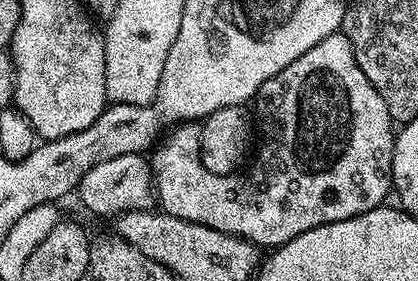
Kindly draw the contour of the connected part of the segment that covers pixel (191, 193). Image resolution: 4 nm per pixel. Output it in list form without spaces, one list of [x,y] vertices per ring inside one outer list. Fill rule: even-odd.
[[[343,31],[322,38],[322,42],[310,46],[302,58],[290,62],[290,66],[274,74],[274,78],[262,82],[254,97],[255,104],[254,120],[258,125],[260,153],[248,176],[212,176],[210,170],[202,166],[199,123],[181,122],[167,133],[169,136],[165,140],[163,137],[155,145],[150,163],[154,196],[163,211],[195,224],[222,230],[222,234],[241,236],[261,249],[275,250],[306,230],[361,216],[387,201],[384,199],[390,196],[392,188],[392,155],[396,141],[394,121],[390,118],[390,110],[386,110],[386,102],[382,102],[374,86],[370,86],[370,78],[362,74]]]

